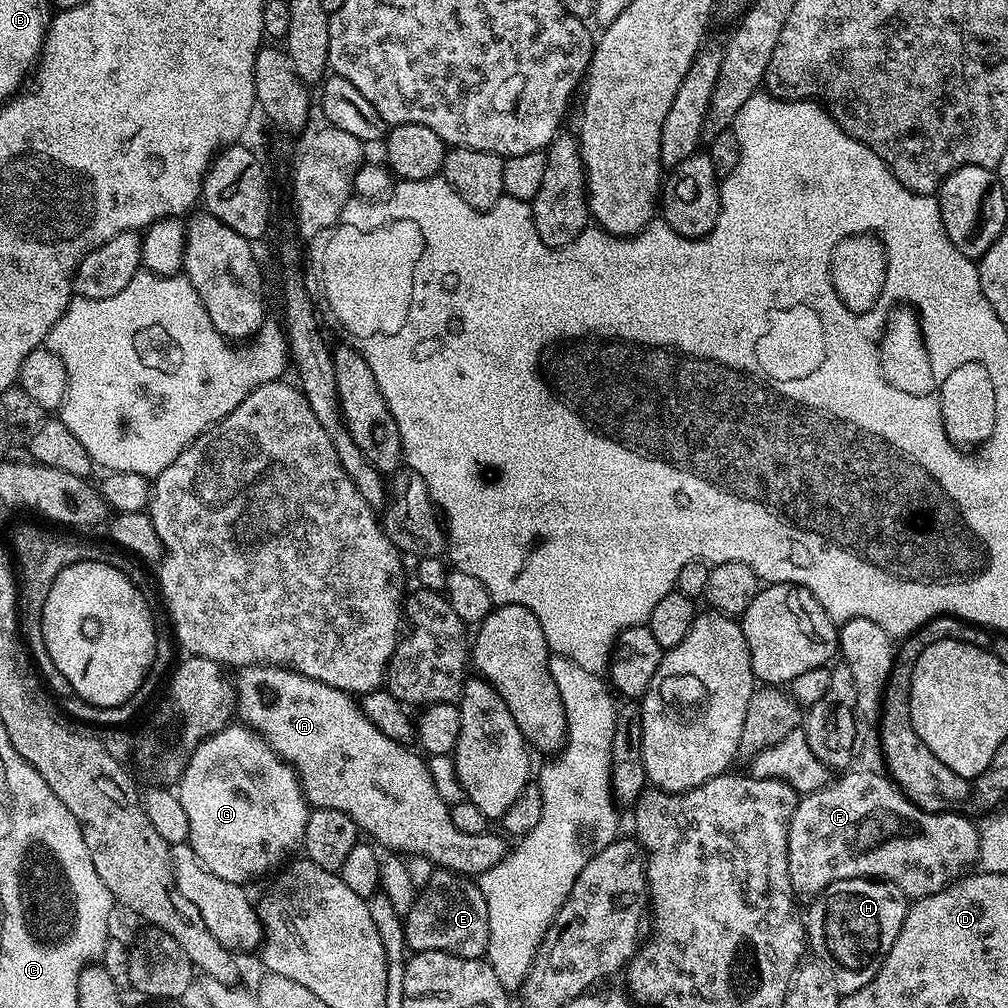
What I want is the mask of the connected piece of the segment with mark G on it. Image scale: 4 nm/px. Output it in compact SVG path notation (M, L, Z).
M240 722L229 723L212 736L195 745L188 765L183 765L178 777L178 795L182 810L190 822L187 844L206 870L226 878L226 882L247 885L248 880L268 872L292 847L304 838L310 805L300 788L300 779L272 747L255 732Z

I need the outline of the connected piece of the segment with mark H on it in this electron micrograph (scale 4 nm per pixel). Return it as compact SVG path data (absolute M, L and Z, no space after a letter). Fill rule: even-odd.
M850 878L826 886L806 912L806 944L817 961L827 968L837 992L862 990L878 974L884 959L902 930L910 904L904 891L887 880Z

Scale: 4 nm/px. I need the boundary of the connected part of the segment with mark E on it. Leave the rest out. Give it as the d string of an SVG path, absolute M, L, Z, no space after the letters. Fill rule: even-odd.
M435 869L422 892L413 899L412 908L405 913L404 940L405 945L417 952L446 952L468 959L481 959L486 952L489 940L487 904L479 885L469 877L448 869Z

